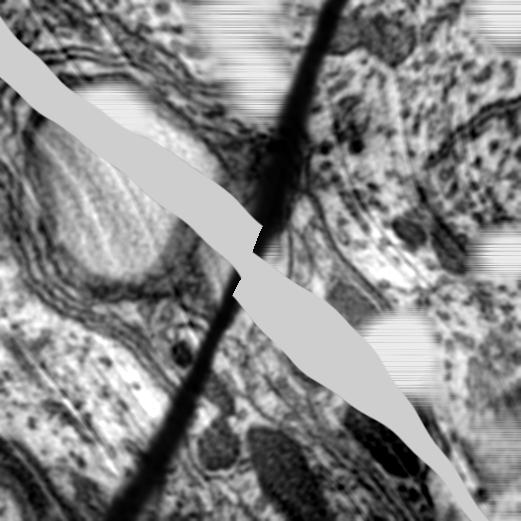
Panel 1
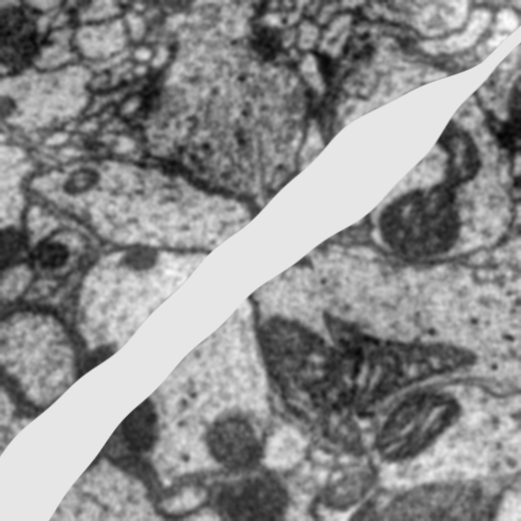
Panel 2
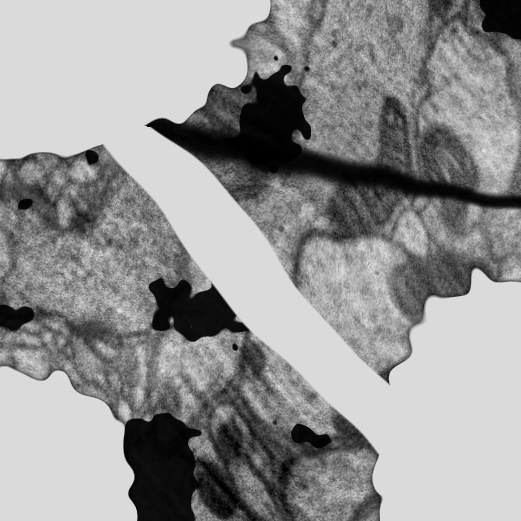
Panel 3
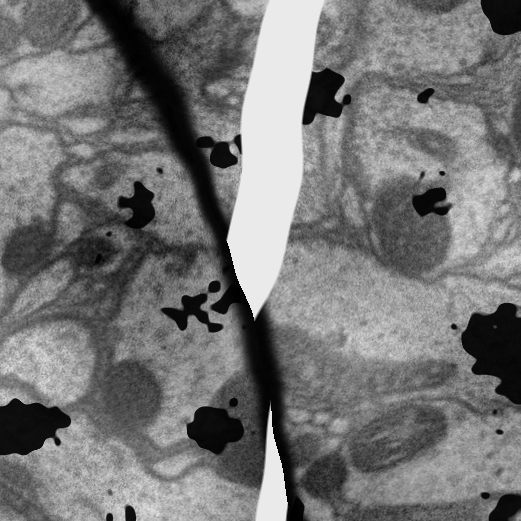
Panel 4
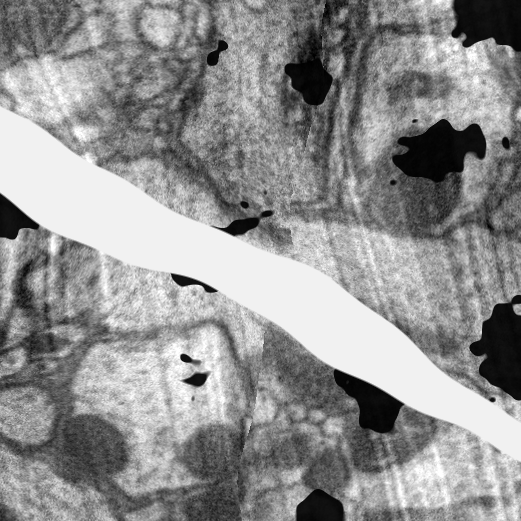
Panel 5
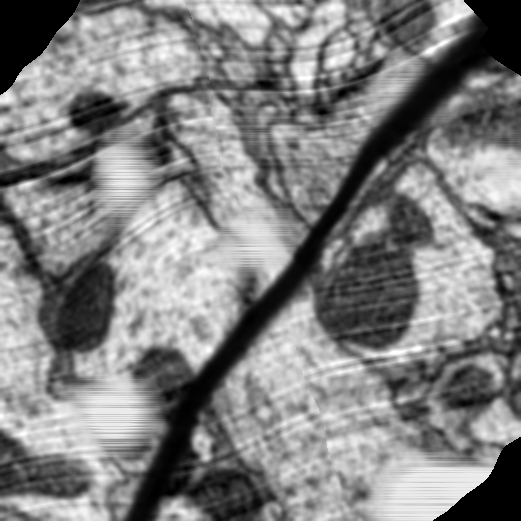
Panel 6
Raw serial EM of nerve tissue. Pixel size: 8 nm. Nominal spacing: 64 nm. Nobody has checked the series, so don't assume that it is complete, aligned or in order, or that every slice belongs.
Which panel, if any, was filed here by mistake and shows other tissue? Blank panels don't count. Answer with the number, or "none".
1

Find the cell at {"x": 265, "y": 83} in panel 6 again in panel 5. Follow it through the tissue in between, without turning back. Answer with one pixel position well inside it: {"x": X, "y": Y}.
{"x": 110, "y": 118}

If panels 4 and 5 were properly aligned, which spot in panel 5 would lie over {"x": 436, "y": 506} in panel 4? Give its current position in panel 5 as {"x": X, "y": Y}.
{"x": 425, "y": 510}

